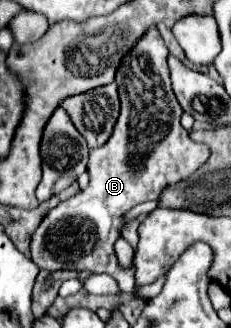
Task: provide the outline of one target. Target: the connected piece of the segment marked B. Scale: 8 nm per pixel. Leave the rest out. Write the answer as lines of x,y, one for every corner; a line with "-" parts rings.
150,28
138,40
138,44
132,48
132,52
122,60
122,64
116,72
116,84
118,84
118,94
120,94
120,102
122,102
120,118
114,126
110,140
104,146
90,150
90,158
88,158
90,184
88,184
88,188
78,192
70,200
58,204
54,210
50,210
32,236
32,244
30,244
32,262
40,270
48,270
48,272
88,270
94,274
110,274
118,280
118,276
122,276
122,272
126,272
126,270
118,268
118,258
114,252
114,242
124,228
122,216
136,204
142,204
148,200
158,200
160,192
166,186
186,180
194,170
198,170
208,160
208,156
210,156
208,146
192,142
188,136
188,130
184,130
180,126
182,108
170,86
166,58
168,58
168,48
164,46
158,30

